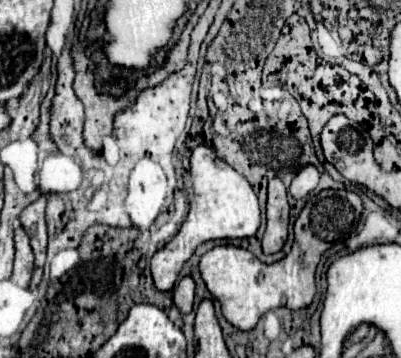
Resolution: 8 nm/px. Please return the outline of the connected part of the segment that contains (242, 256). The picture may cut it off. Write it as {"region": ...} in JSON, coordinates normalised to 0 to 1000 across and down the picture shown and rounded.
{"region":[[[803,531],[793,542],[768,547],[763,575],[753,581],[738,626],[733,626],[733,682],[728,704],[683,737],[658,737],[633,721],[628,704],[589,687],[539,687],[514,704],[499,726],[499,765],[514,788],[529,827],[554,855],[554,883],[594,922],[628,922],[653,877],[678,860],[723,860],[748,866],[778,849],[788,821],[783,765],[803,709],[823,693],[818,620],[858,620],[858,659],[878,648],[898,615],[903,581],[888,570],[888,542],[868,531]]]}

